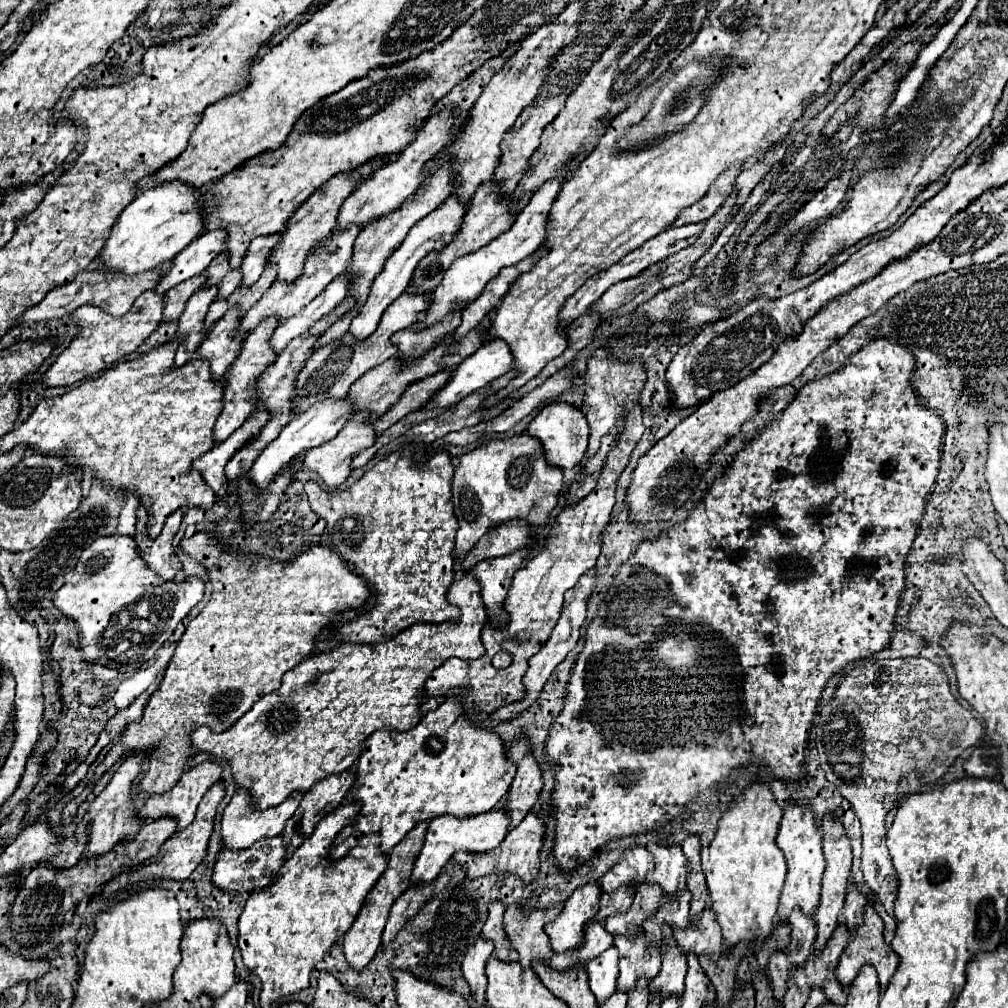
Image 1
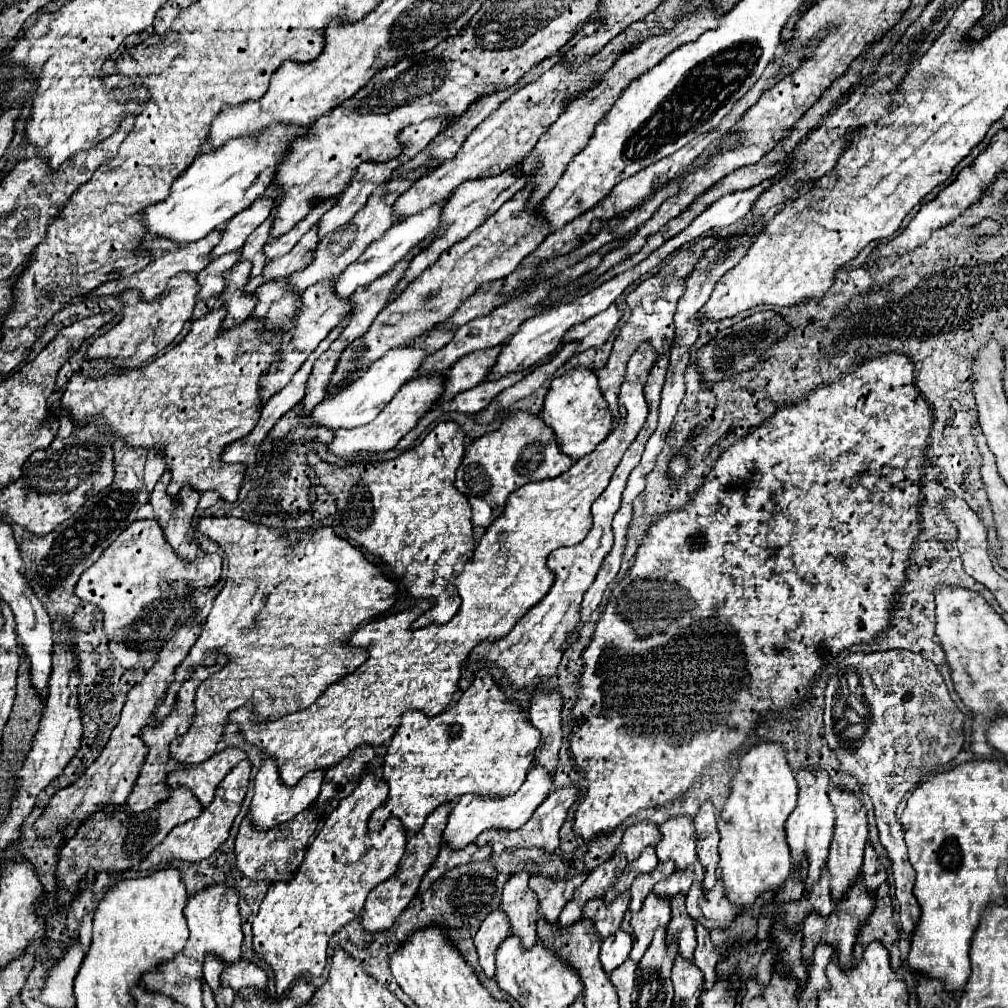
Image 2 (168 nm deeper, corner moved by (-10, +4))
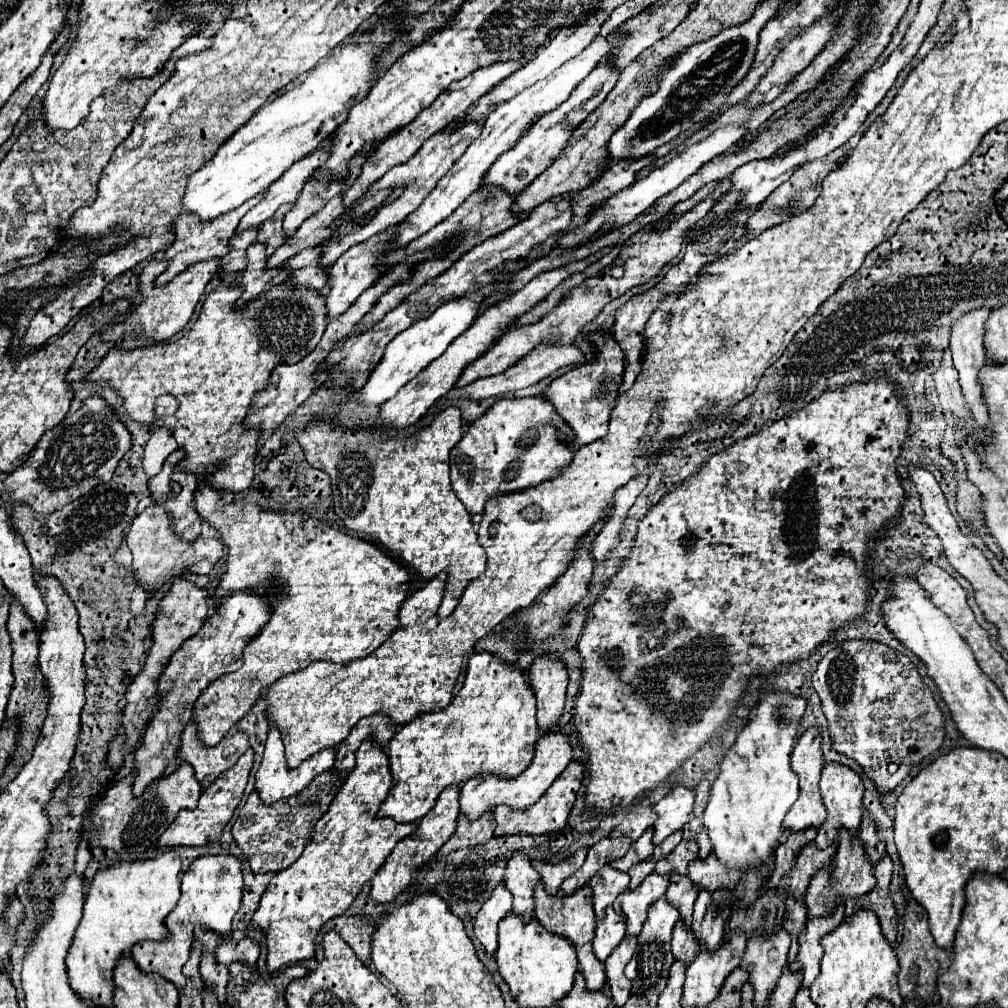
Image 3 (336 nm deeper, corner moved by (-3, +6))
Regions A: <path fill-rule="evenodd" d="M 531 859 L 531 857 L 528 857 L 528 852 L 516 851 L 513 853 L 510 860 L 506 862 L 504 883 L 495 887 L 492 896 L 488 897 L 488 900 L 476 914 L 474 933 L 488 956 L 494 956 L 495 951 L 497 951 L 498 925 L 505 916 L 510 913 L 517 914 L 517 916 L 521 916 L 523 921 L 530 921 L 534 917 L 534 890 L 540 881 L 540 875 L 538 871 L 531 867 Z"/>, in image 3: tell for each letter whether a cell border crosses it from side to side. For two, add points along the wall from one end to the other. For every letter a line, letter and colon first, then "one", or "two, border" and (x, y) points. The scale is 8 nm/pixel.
A: two, border (504, 883), (506, 889), (511, 894), (512, 912)

